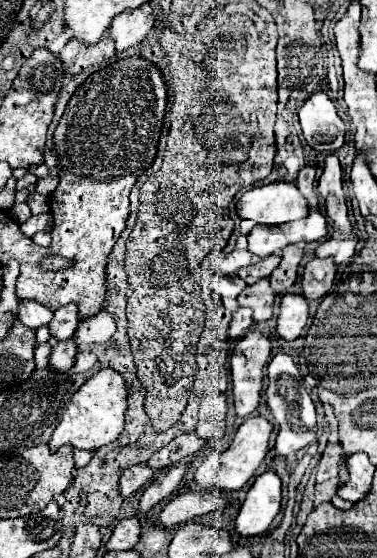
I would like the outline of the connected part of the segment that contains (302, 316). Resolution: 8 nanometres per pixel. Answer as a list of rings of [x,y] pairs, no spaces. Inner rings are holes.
[[[286,293],[280,303],[280,315],[278,315],[278,327],[276,331],[286,341],[294,341],[302,335],[306,323],[308,323],[308,301],[302,297],[302,293]]]

